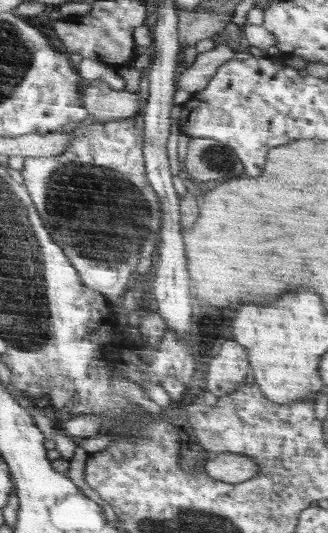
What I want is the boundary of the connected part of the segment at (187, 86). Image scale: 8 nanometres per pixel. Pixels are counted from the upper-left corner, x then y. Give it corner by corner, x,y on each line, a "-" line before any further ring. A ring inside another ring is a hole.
224,43
216,45
205,53
198,53
190,68
186,68
180,74
179,81
175,83
176,88
186,90
191,94
204,90
207,83
215,76
224,62
235,60
235,48

